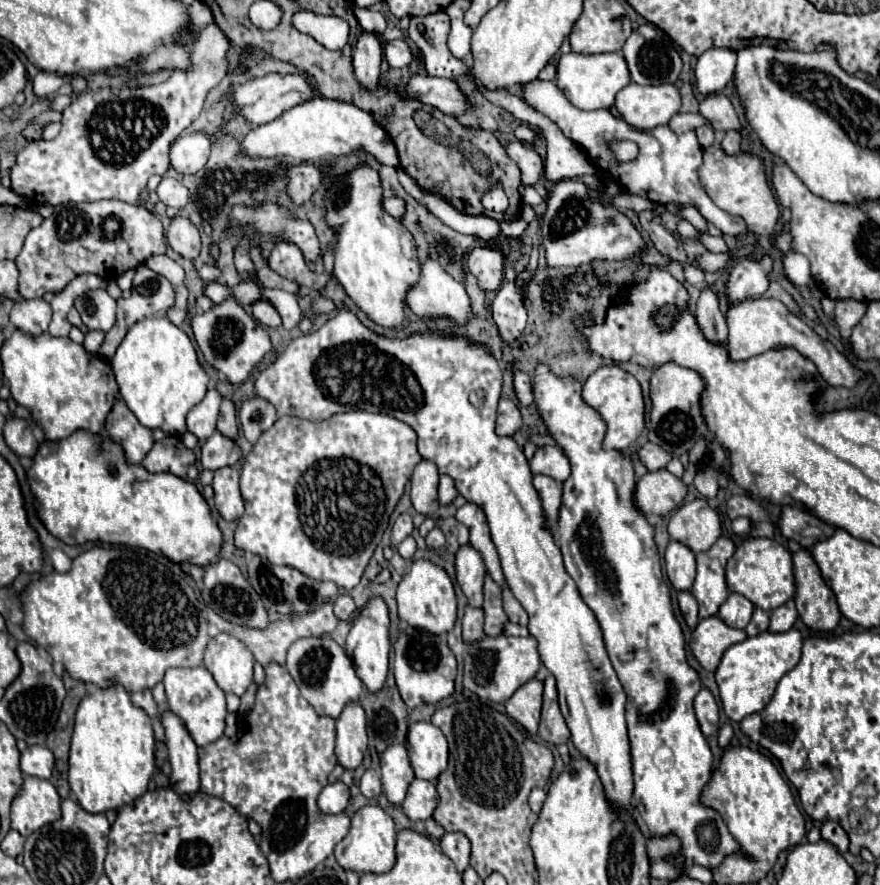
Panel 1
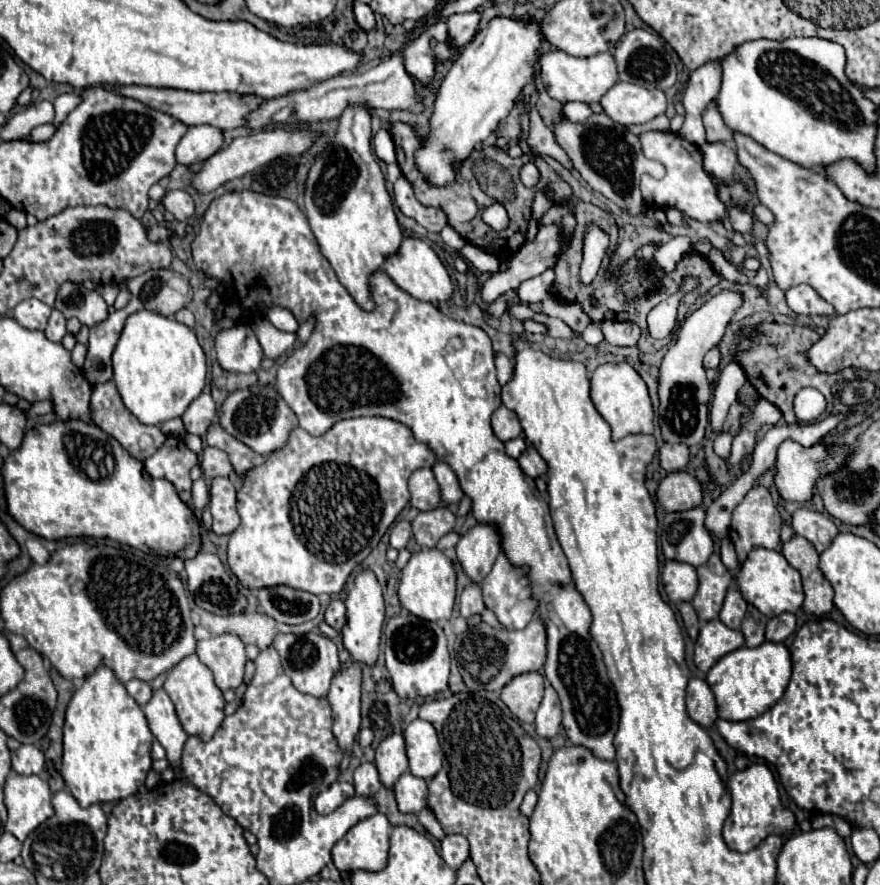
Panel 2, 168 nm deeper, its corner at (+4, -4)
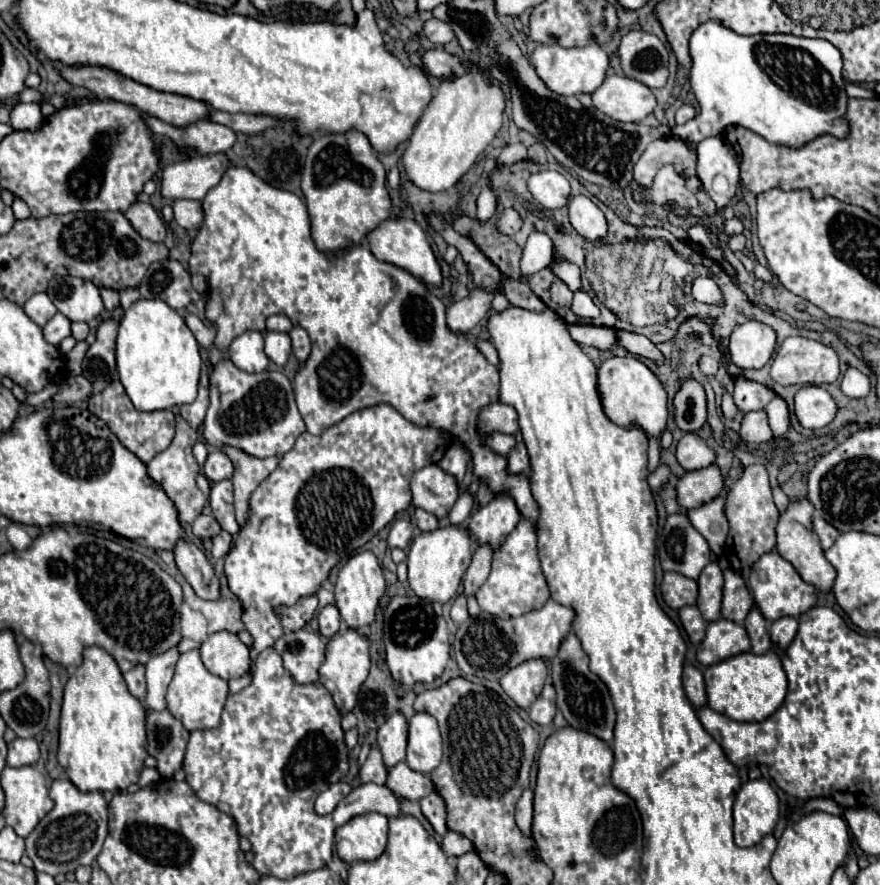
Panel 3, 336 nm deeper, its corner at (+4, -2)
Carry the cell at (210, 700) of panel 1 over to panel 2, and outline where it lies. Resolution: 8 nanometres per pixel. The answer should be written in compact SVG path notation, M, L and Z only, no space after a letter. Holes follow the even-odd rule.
M187 655L185 659L181 659L181 663L177 663L169 671L163 687L175 705L175 713L177 713L183 729L189 735L199 735L201 739L211 739L225 717L225 713L223 713L225 699L221 695L221 689L213 681L213 673L199 661L199 657Z

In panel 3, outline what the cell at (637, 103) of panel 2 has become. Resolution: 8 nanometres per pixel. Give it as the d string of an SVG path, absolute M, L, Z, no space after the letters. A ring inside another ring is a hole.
M625 75L607 77L605 83L591 93L591 99L607 117L631 123L643 121L657 107L657 99L651 89Z

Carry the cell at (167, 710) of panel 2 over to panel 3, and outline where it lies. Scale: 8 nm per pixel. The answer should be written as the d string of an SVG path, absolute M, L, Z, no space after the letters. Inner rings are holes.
M169 649L169 653L163 653L161 657L151 657L145 665L147 669L147 697L145 707L149 711L163 711L167 709L165 691L169 687L169 681L173 677L175 663L179 659L177 649Z

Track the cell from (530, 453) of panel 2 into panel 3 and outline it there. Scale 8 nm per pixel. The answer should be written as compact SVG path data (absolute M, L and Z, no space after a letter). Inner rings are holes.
M521 439L515 445L515 449L511 449L511 453L507 455L507 461L509 461L509 471L513 471L513 473L527 473L531 469L529 453L527 453L525 443Z

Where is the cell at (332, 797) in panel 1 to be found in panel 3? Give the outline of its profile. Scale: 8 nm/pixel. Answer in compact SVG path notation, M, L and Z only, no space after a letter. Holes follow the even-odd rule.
M339 781L339 783L331 785L327 791L323 791L323 793L317 795L317 799L315 799L315 811L317 811L319 815L333 813L333 809L337 807L337 803L339 803L343 797L347 797L347 795L351 793L351 789L353 789L353 787L351 787L349 783L345 783L345 781Z

